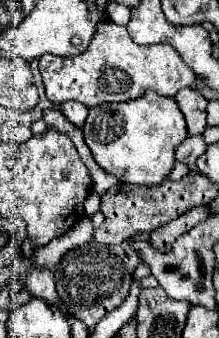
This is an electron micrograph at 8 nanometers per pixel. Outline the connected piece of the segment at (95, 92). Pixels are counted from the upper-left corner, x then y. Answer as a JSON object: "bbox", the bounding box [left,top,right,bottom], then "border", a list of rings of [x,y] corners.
{"bbox":[40,20,196,108],"border":[[[110,20],[98,22],[86,52],[74,58],[44,54],[40,58],[40,74],[44,78],[46,96],[52,104],[60,106],[68,100],[76,100],[88,108],[108,102],[130,102],[144,96],[148,90],[154,90],[162,96],[176,96],[178,90],[196,84],[194,70],[184,66],[184,60],[170,44],[138,46],[132,42],[124,26],[118,26]]]}

